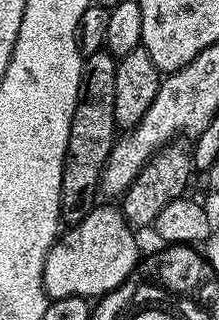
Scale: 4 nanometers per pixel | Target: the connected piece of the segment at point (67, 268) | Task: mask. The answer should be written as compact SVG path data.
M108 203L97 204L86 219L65 228L50 247L44 260L44 291L51 300L67 297L99 299L137 272L136 260L140 257L137 234L119 208L112 206L111 209L104 204Z

